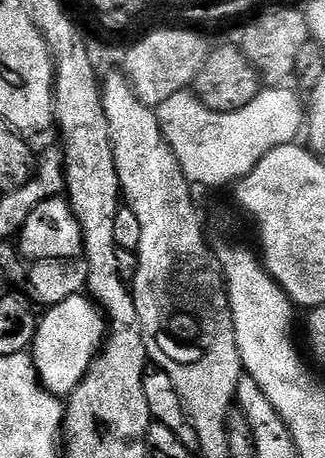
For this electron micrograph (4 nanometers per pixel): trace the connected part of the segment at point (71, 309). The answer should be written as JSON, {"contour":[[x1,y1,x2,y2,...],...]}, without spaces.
{"contour":[[86,295,65,298,65,302,50,305,47,317,39,320,33,345,35,368,42,382,54,396,66,398,78,386,81,378,99,354,107,331,107,321,100,309]]}

